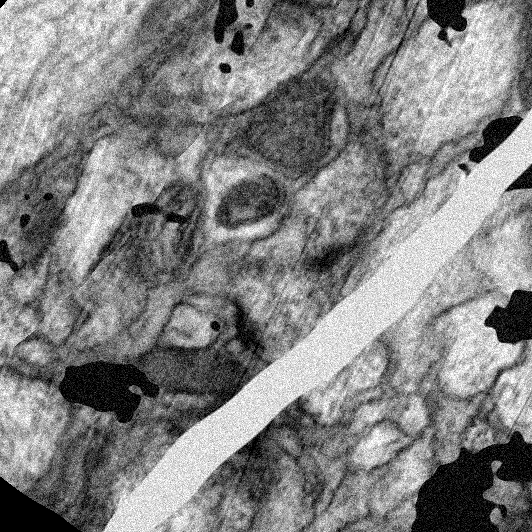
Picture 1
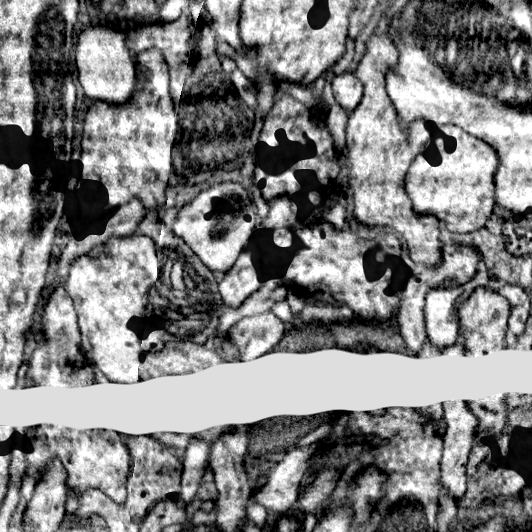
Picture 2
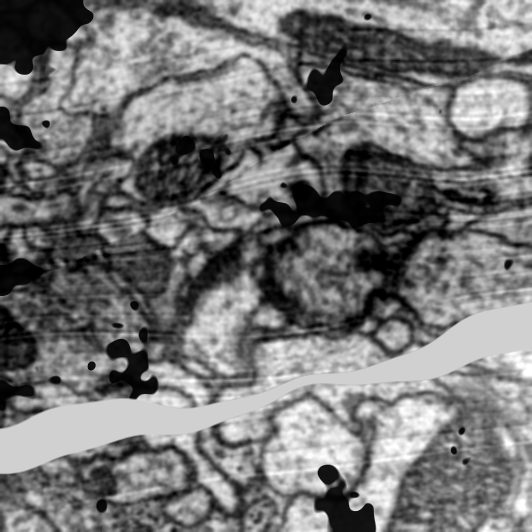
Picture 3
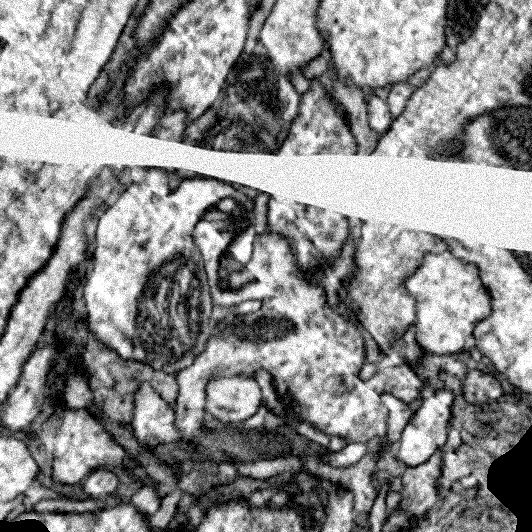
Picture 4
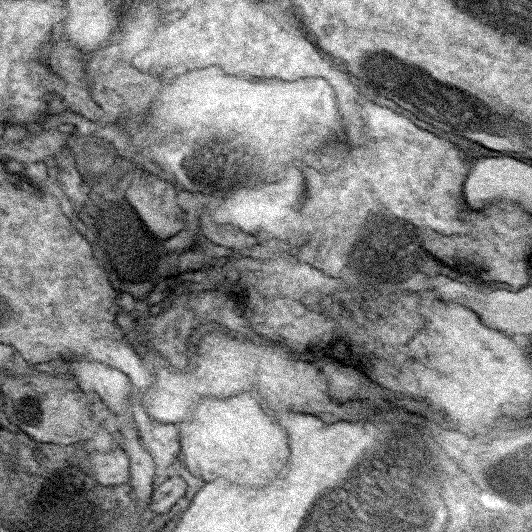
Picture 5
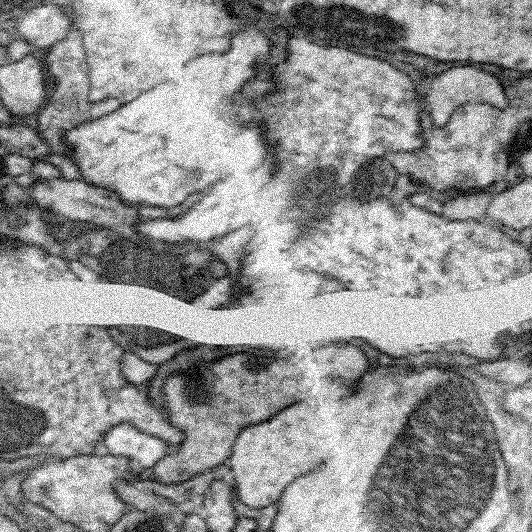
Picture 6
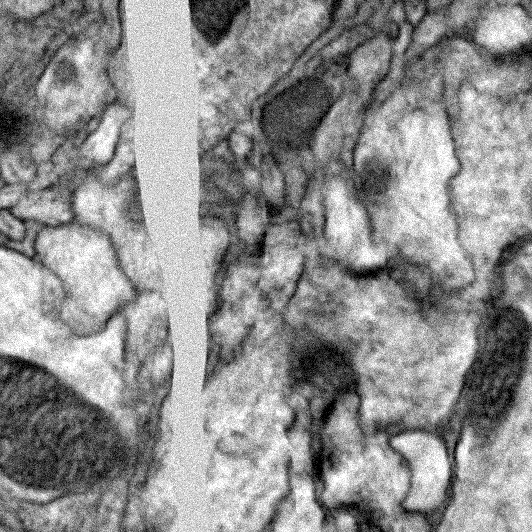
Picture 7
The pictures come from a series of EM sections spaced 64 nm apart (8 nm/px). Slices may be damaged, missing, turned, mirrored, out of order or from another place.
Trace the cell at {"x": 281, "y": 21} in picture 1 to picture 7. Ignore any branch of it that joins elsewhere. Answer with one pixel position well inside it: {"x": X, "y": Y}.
{"x": 408, "y": 354}

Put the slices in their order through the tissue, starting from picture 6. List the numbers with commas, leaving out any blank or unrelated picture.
6, 7, 5, 3, 2, 1, 4

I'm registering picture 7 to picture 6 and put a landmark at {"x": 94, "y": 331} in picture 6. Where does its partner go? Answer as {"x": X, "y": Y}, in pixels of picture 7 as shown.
{"x": 283, "y": 68}

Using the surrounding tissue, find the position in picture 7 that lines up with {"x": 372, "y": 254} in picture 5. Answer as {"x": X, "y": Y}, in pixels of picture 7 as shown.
{"x": 311, "y": 353}

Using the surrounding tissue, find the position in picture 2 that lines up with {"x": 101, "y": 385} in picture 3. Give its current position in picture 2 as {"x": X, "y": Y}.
{"x": 431, "y": 429}

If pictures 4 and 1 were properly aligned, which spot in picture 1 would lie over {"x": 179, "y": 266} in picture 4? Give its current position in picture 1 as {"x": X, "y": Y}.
{"x": 183, "y": 189}

